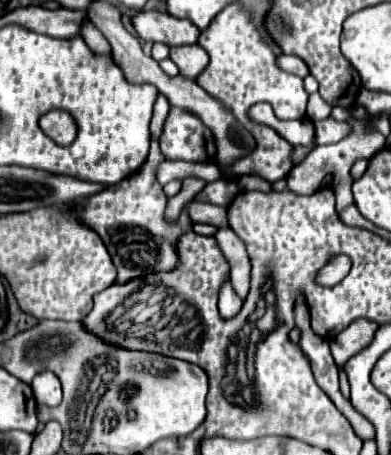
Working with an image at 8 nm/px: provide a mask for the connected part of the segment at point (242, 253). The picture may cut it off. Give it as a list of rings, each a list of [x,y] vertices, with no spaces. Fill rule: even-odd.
[[[220,228],[216,232],[216,242],[218,246],[224,250],[224,256],[228,258],[230,266],[232,266],[232,288],[236,290],[236,294],[240,296],[240,300],[244,302],[250,290],[250,256],[246,252],[246,244],[234,234],[231,228]]]

